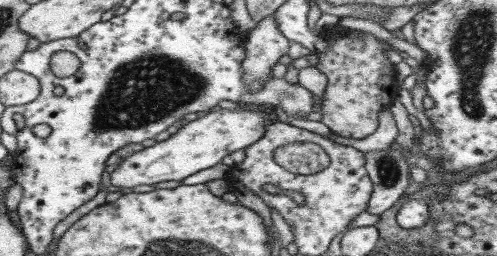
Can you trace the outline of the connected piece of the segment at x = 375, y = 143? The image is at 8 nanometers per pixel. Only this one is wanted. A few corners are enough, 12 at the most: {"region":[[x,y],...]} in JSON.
{"region":[[389,108],[378,117],[377,131],[357,140],[333,133],[327,138],[364,154],[396,145],[398,128]]}

